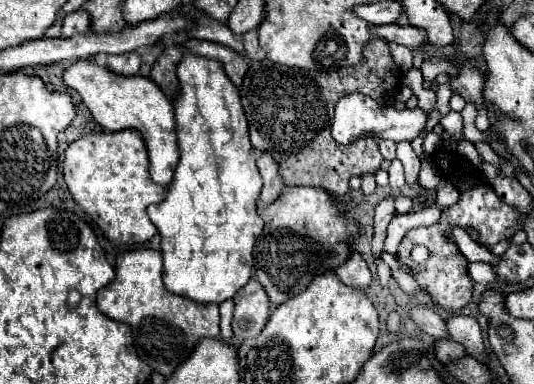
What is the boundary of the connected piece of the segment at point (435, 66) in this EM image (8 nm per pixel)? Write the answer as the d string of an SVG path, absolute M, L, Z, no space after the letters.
M425 61L423 67L421 67L421 73L423 73L425 81L435 81L435 77L439 73L445 73L445 71L451 71L449 63L445 63L445 61Z

